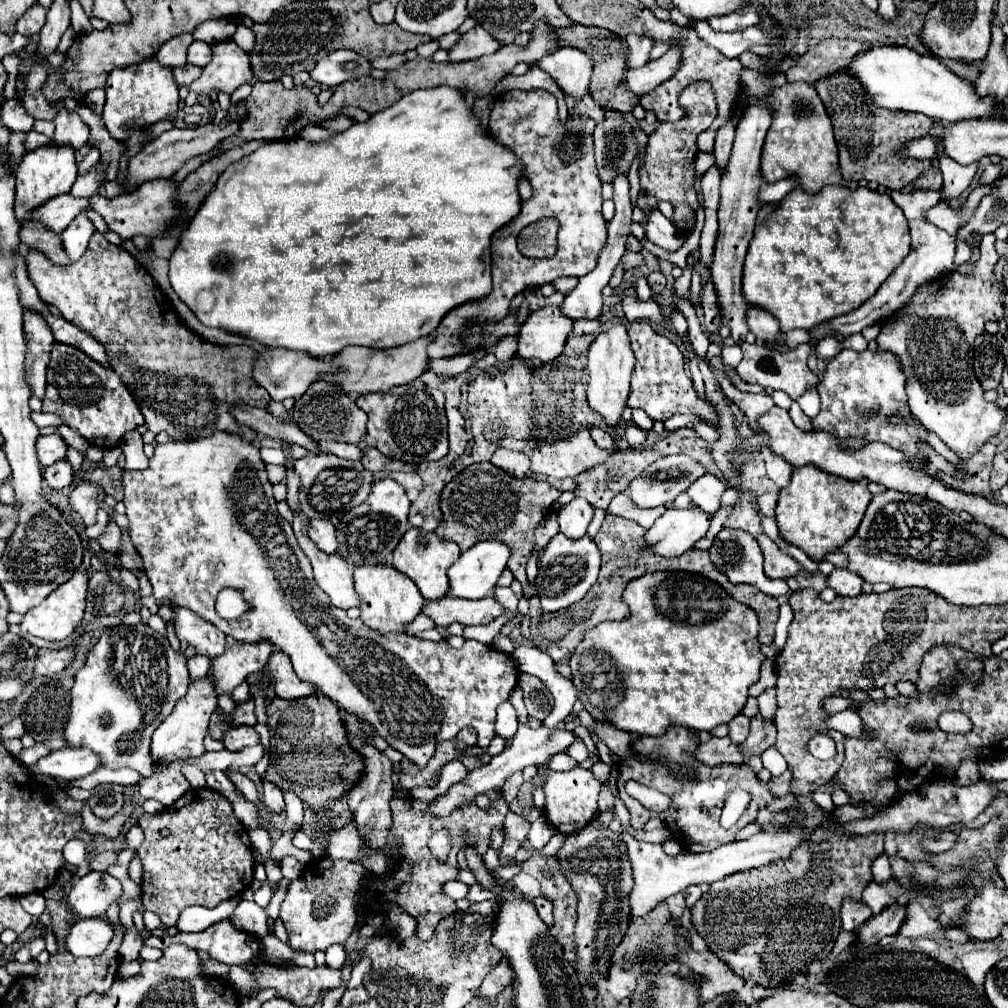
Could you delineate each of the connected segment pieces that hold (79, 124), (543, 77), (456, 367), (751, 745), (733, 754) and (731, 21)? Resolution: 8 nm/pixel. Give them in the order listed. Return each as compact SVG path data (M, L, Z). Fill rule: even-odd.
M62 108L54 118L54 126L56 126L54 140L58 144L70 144L74 150L78 150L80 146L84 146L88 142L90 128L82 122L82 118L78 116L76 110Z
M532 66L526 74L521 76L514 76L508 74L505 76L499 86L500 94L505 94L508 91L519 90L534 90L534 88L544 88L544 90L550 90L558 101L558 114L561 122L566 125L568 120L568 108L565 102L564 94L560 90L559 86L544 72L540 70L538 66Z
M458 354L452 358L440 358L440 360L430 360L428 362L428 370L438 372L438 374L446 374L446 376L456 376L460 372L464 372L474 360L474 354Z
M758 714L758 716L752 718L750 734L748 734L748 738L740 746L746 752L746 756L752 756L752 754L760 756L774 742L776 742L776 724L772 720L764 720Z
M714 736L710 742L700 744L696 756L698 756L698 760L702 760L704 764L710 764L710 766L722 764L722 762L728 762L728 764L746 762L744 752L740 750L740 746L734 744L728 736L726 738L716 738Z
M748 10L746 14L732 12L728 16L716 16L708 22L710 22L712 30L716 30L716 32L740 32L748 26L756 26L758 24L758 14L754 10Z

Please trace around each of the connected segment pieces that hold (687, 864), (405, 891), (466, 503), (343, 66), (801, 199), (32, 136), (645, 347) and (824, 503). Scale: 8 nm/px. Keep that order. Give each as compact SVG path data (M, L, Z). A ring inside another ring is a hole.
M788 826L786 830L776 832L776 834L756 832L754 836L746 838L746 840L728 842L712 852L692 854L692 852L682 850L678 856L666 856L660 844L638 842L628 832L624 832L622 838L628 846L628 856L630 856L632 870L634 870L634 888L630 894L630 914L644 916L652 908L656 908L658 902L686 890L692 884L706 884L706 882L712 884L712 882L722 880L726 876L732 876L736 872L746 872L746 870L768 866L776 860L788 858L788 854L792 854L792 850L808 838L808 832L802 826Z
M412 798L392 800L390 808L392 808L394 824L392 824L392 830L388 836L388 846L390 846L390 838L394 834L404 838L404 850L402 850L402 858L396 866L396 872L388 878L368 874L364 880L362 878L364 866L360 862L332 860L328 856L310 860L312 864L306 866L302 876L288 886L286 898L280 908L280 920L286 926L288 944L292 950L302 950L302 952L314 954L316 950L326 950L330 944L344 944L354 930L356 908L374 908L374 912L382 912L382 910L386 912L390 902L396 902L410 916L416 918L416 922L418 922L416 934L420 940L424 940L424 942L430 940L436 924L444 916L456 912L456 902L452 898L444 896L440 888L446 880L454 880L458 874L456 854L460 850L460 844L464 844L462 830L468 832L468 844L476 846L476 850L480 854L486 854L492 828L502 826L504 816L508 812L508 804L504 800L492 802L488 810L480 810L472 802L472 804L462 806L460 810L454 810L448 818L428 818L428 814L426 814L428 804L412 800ZM440 830L446 830L452 838L452 850L450 850L448 862L436 860L428 848L428 840L432 838L432 834L436 834Z
M484 462L484 464L472 466L472 468L464 468L456 478L452 478L452 482L448 482L444 486L444 490L440 492L442 522L438 524L438 528L434 532L444 540L456 542L462 552L466 552L468 548L472 548L480 540L500 540L500 542L504 542L512 550L512 556L508 558L506 568L522 584L524 596L536 596L538 594L536 586L530 584L528 578L526 578L526 562L528 562L528 554L530 554L532 544L534 544L534 528L550 512L550 506L558 500L558 496L560 496L560 490L552 488L548 482L540 482L540 480L528 478L528 476L526 478L514 478L508 472Z
M334 50L314 66L310 76L322 86L334 88L346 80L368 78L370 72L372 64L362 54L354 54L352 50Z
M798 186L780 202L764 204L760 208L756 232L744 260L742 294L750 306L770 312L780 322L782 332L794 328L810 330L824 320L860 308L872 294L876 294L880 284L908 252L910 234L904 212L888 194L872 192L866 186L860 186L858 190L826 186L816 194L808 194Z
M31 130L26 134L24 145L26 152L33 150L34 148L47 145L51 139L42 133L38 133L35 130Z
M634 320L628 324L628 334L636 364L632 373L632 388L628 396L628 408L642 408L652 420L666 420L672 414L688 412L698 414L706 422L716 422L718 414L694 392L692 380L684 370L684 356L680 348L670 342L666 336L658 334L648 320Z
M816 466L794 468L790 484L780 490L776 504L776 522L780 536L790 544L804 550L812 560L822 560L828 552L842 546L860 526L860 520L872 500L866 488L868 480L846 480Z

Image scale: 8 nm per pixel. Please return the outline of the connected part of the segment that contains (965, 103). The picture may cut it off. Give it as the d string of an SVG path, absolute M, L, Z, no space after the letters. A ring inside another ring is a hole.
M872 46L852 58L846 68L838 68L834 74L846 72L856 78L872 100L888 110L922 112L944 124L960 122L966 118L990 118L998 112L992 98L978 98L974 86L950 72L940 60L918 54L906 46Z

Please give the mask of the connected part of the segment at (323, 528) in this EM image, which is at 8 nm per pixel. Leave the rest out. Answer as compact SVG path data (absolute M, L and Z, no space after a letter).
M312 518L308 524L308 536L312 542L316 542L316 546L326 552L332 554L336 552L338 540L336 540L336 528L330 520L326 518Z

